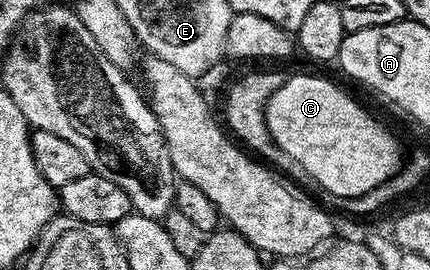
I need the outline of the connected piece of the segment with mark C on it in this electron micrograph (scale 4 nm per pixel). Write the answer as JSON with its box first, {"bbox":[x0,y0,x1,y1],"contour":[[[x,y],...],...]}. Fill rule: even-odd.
{"bbox":[265,74,403,200],"contour":[[[317,74],[286,77],[279,92],[275,92],[265,106],[265,123],[273,137],[273,144],[287,152],[287,156],[295,159],[306,175],[310,174],[337,200],[371,192],[371,188],[392,178],[403,165],[403,154],[401,158],[401,146],[396,136],[383,123],[376,122],[347,91],[340,90],[331,79],[320,78]]]}

